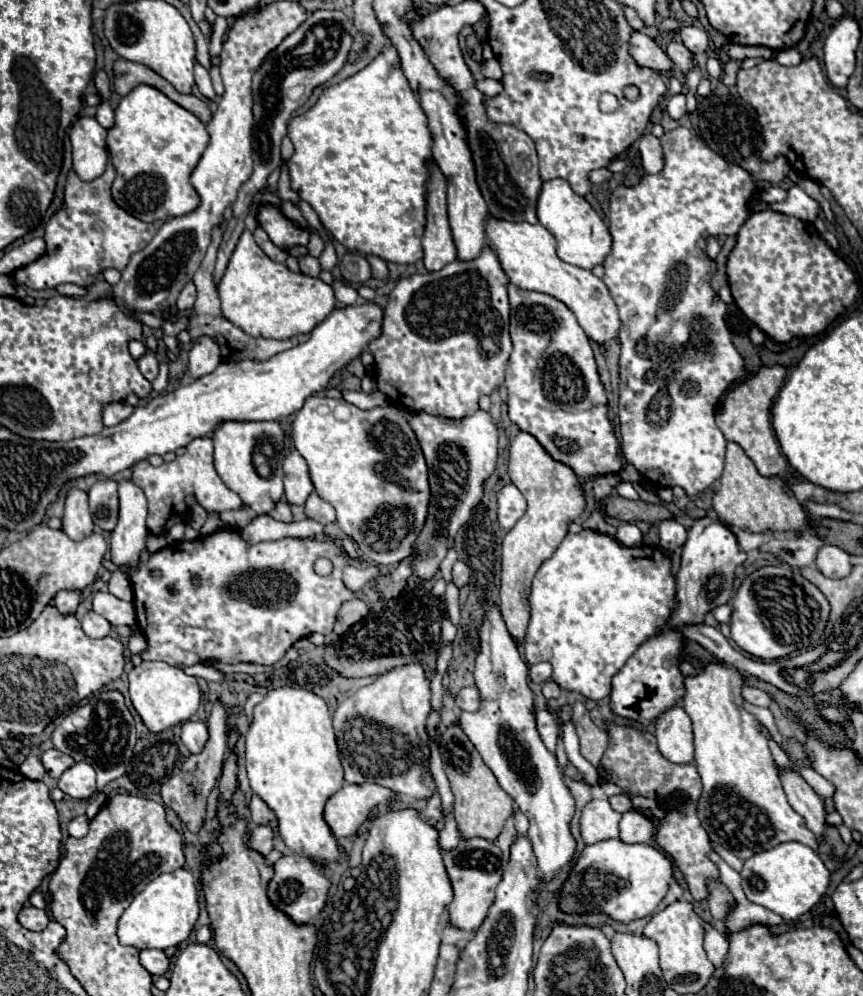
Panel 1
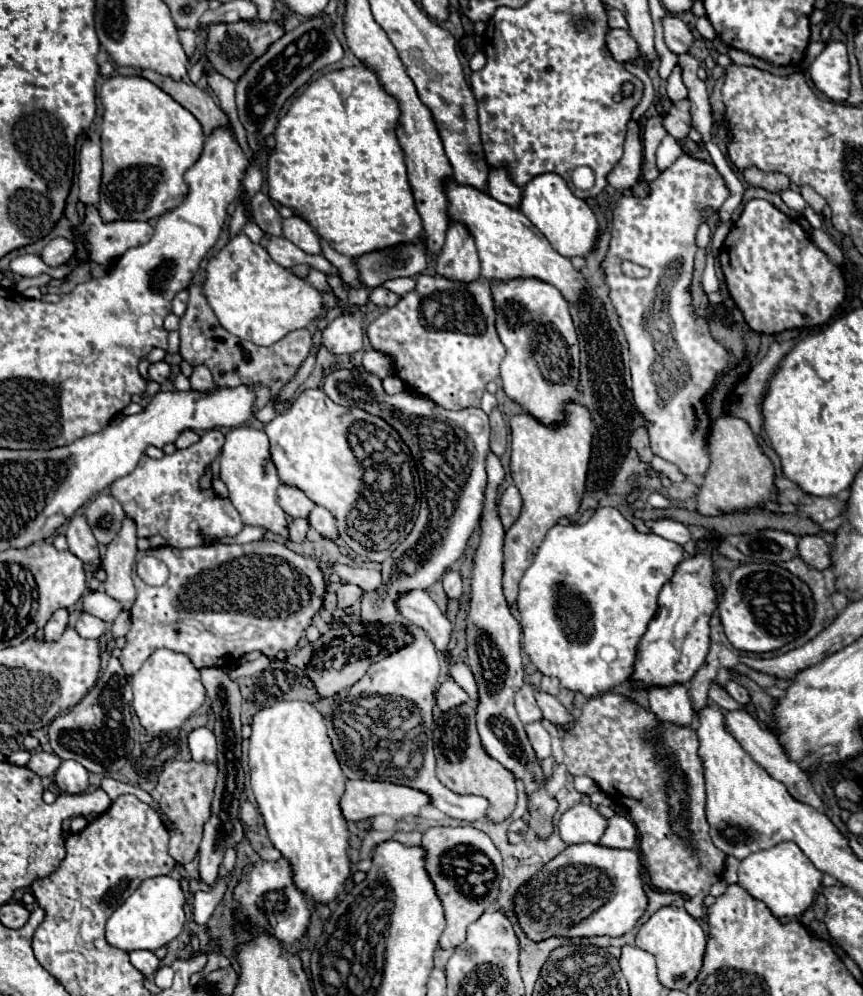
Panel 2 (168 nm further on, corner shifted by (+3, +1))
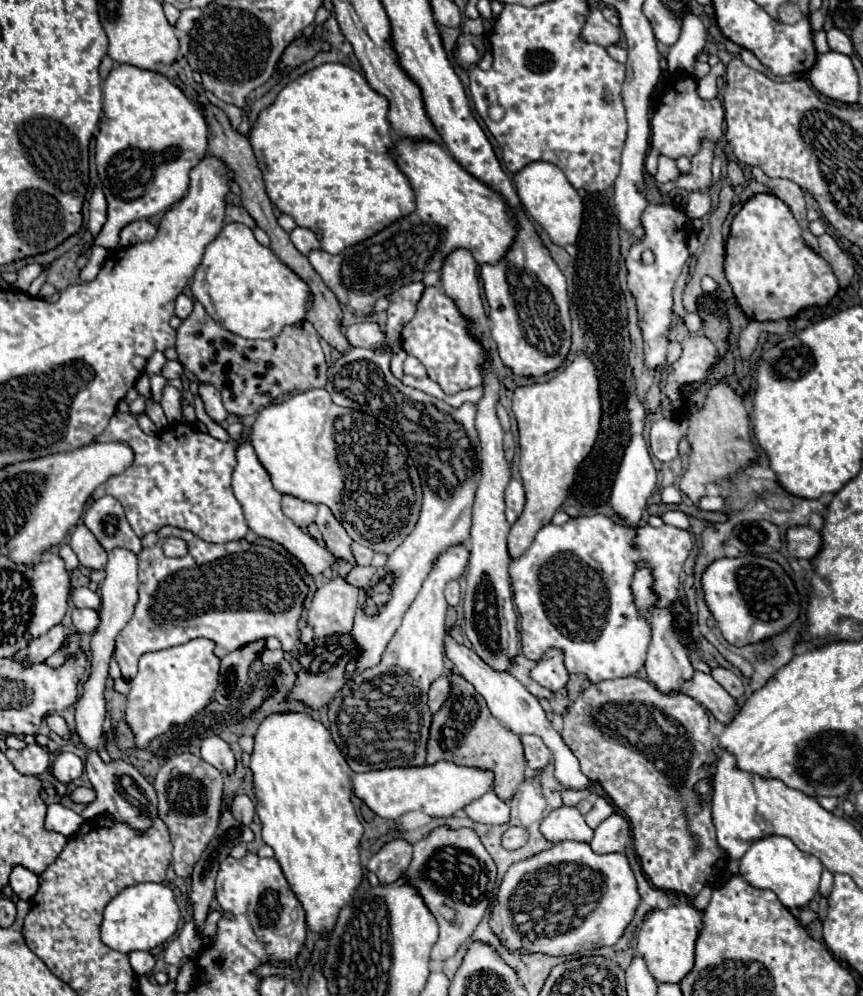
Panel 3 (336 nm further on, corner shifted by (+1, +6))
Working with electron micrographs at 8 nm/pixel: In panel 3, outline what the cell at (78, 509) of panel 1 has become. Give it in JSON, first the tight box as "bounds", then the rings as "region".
{"bounds":[69,524,107,570],"region":[[[83,524],[75,526],[75,530],[69,538],[69,546],[77,554],[81,566],[85,566],[89,570],[103,570],[105,568],[107,552],[101,548],[101,544],[97,544],[95,536]]]}

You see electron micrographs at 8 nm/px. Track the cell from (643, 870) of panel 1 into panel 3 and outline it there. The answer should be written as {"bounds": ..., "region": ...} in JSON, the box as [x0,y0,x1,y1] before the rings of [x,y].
{"bounds":[489,842,641,956],"region":[[[561,842],[515,862],[499,886],[489,926],[509,952],[567,956],[613,946],[631,922],[641,896],[623,854],[595,854],[589,844]]]}

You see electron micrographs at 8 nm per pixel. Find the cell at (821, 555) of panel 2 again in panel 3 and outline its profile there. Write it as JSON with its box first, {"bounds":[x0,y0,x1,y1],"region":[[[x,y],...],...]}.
{"bounds":[787,526,821,560],"region":[[[793,526],[787,530],[787,550],[793,558],[811,560],[821,548],[821,534],[809,526]]]}

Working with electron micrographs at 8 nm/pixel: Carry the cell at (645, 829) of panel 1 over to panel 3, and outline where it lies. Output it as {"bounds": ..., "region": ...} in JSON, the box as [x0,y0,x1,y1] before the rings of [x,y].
{"bounds":[591,814,629,854],"region":[[[613,814],[605,822],[601,822],[595,828],[591,850],[595,854],[609,854],[609,852],[625,852],[625,846],[629,842],[629,824],[623,816]]]}

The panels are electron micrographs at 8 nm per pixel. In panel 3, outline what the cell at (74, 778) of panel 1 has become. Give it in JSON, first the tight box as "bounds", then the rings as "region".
{"bounds":[51,752,83,784],"region":[[[61,752],[61,754],[57,754],[57,758],[51,766],[51,772],[59,782],[69,784],[71,780],[75,780],[83,774],[83,762],[73,752]]]}

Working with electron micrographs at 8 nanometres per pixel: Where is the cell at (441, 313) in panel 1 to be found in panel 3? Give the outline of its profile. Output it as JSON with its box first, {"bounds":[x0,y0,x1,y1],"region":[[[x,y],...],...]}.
{"bounds":[403,286,485,396],"region":[[[427,286],[421,302],[417,304],[415,318],[405,324],[403,332],[403,348],[421,360],[421,364],[427,368],[427,374],[433,382],[437,382],[447,396],[457,394],[459,390],[465,388],[475,388],[481,386],[483,382],[483,372],[481,364],[485,360],[485,350],[481,344],[469,334],[467,320],[457,312],[457,306],[449,296],[441,292],[439,286]]]}

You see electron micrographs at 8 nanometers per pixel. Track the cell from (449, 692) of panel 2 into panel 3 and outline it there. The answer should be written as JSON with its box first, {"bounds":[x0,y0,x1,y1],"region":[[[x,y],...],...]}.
{"bounds":[429,676,449,714],"region":[[[441,676],[431,684],[431,690],[429,690],[429,710],[431,710],[431,714],[435,714],[441,708],[441,704],[445,702],[447,696],[449,696],[449,678]]]}

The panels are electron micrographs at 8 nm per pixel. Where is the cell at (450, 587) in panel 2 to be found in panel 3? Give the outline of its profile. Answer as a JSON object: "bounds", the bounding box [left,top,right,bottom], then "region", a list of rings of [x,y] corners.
{"bounds":[445,580,459,606],"region":[[[451,580],[445,588],[445,598],[447,598],[447,604],[449,606],[457,606],[459,604],[459,582],[457,580]]]}

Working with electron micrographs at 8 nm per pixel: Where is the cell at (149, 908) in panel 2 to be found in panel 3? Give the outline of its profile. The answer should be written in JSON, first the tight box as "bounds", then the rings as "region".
{"bounds":[101,884,179,954],"region":[[[135,884],[119,892],[103,912],[101,942],[117,952],[129,954],[133,950],[151,950],[167,942],[179,924],[179,908],[173,890],[167,884]]]}

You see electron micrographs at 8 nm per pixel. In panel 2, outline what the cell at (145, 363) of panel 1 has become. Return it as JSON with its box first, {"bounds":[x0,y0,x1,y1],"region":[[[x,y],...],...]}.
{"bounds":[147,361,171,383],"region":[[[159,361],[159,363],[151,363],[147,373],[149,373],[149,379],[153,379],[153,381],[161,383],[165,377],[169,377],[171,369],[169,369],[169,365],[167,365],[165,361]]]}

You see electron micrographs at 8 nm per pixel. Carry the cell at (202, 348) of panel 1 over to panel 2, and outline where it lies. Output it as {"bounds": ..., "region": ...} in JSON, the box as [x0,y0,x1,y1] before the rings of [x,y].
{"bounds":[191,365,215,389],"region":[[[195,365],[193,367],[193,373],[191,373],[191,387],[193,389],[215,389],[215,383],[213,383],[213,377],[211,377],[211,371],[209,367],[205,365]]]}

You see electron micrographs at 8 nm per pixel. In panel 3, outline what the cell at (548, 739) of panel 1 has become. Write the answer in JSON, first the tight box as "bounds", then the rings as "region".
{"bounds":[521,736,551,770],"region":[[[521,736],[521,744],[525,750],[527,766],[533,770],[543,770],[551,762],[551,752],[545,748],[543,740],[539,736]]]}

